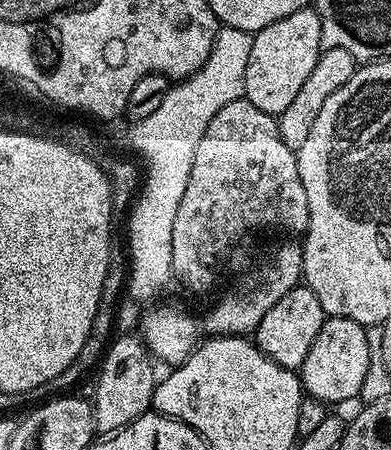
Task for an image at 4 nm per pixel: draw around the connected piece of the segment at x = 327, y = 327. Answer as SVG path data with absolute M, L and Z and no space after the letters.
M328 317L324 326L318 331L318 339L314 339L314 347L310 347L310 355L301 363L298 376L303 392L309 397L325 403L332 401L348 401L359 398L362 379L366 379L366 367L370 363L370 347L366 339L365 326L354 323L345 317Z

